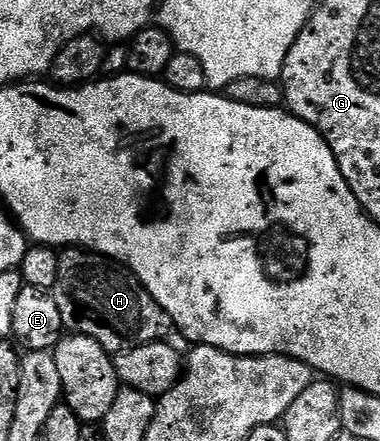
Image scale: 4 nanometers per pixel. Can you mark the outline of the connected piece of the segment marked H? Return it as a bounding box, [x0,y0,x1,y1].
[53,249,172,344]

